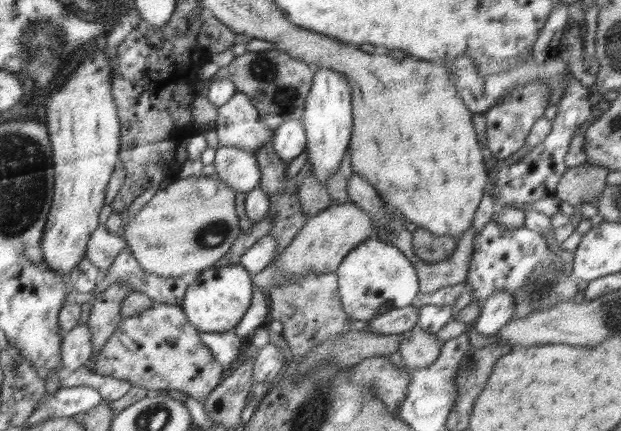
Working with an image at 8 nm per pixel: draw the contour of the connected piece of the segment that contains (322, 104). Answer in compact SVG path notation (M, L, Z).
M314 65L312 69L313 82L300 120L306 129L307 163L316 181L326 185L328 178L340 168L350 144L353 128L352 96L345 75L319 65Z

